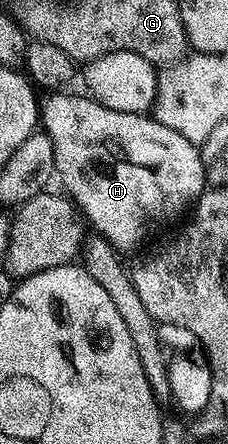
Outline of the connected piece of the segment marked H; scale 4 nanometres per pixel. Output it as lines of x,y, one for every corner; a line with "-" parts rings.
49,92
40,103
40,127
52,143
57,182
66,186
65,194
84,219
86,214
97,234
103,235
119,253
134,251
149,237
150,231
176,218
207,190
199,144
188,141
176,129
162,125
149,114
116,113
116,109
108,109
88,95
70,93

